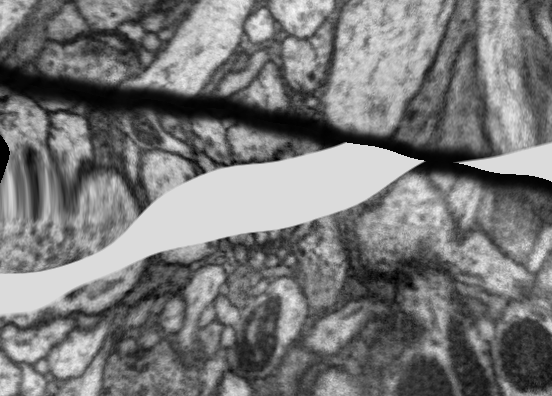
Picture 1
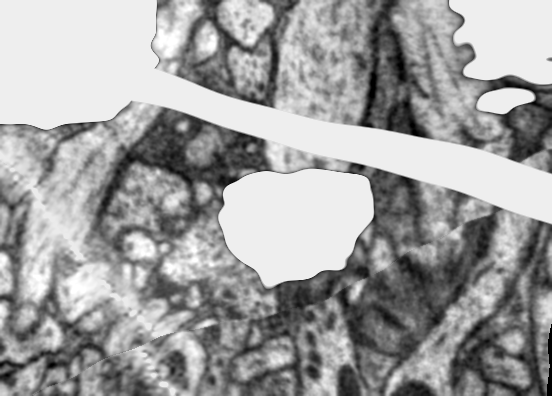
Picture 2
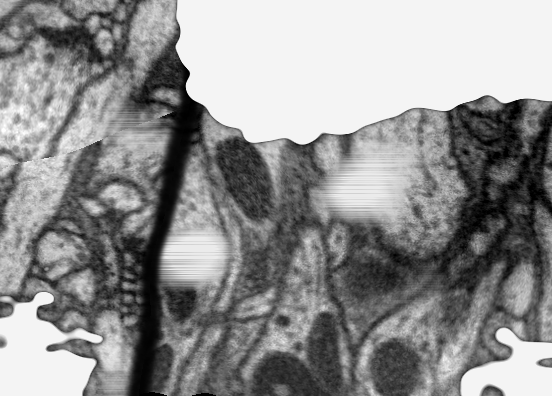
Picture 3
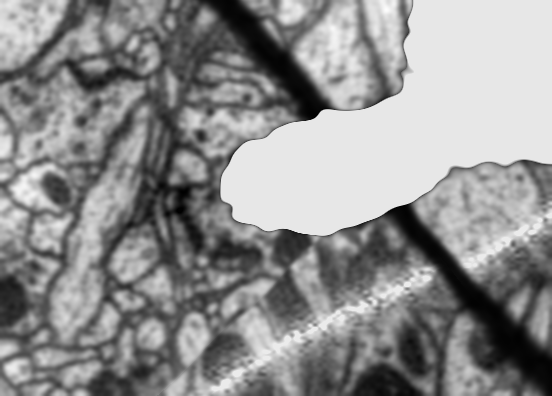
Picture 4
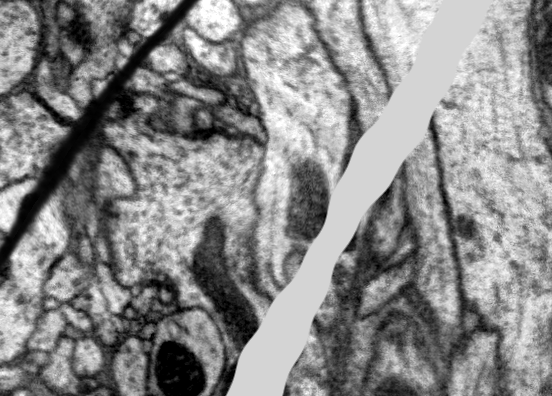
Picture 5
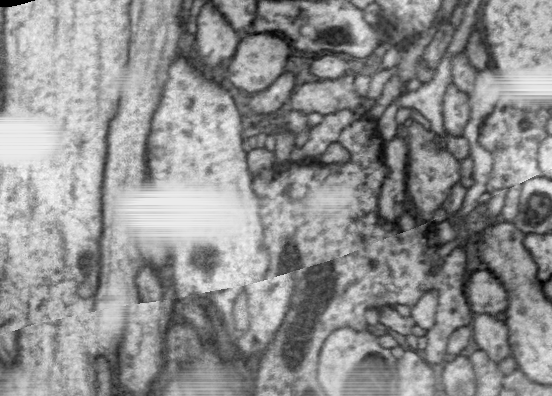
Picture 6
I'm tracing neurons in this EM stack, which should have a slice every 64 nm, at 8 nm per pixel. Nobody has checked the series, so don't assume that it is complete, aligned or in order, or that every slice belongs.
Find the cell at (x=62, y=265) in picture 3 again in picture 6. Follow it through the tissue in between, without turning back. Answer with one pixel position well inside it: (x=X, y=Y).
(x=484, y=292)

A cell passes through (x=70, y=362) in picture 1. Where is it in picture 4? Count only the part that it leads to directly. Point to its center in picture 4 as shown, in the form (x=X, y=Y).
(x=105, y=328)

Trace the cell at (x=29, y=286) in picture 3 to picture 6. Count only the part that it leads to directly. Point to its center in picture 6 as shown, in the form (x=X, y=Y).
(x=458, y=340)

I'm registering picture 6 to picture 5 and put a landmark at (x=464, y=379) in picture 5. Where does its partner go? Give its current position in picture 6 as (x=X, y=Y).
(x=123, y=395)

